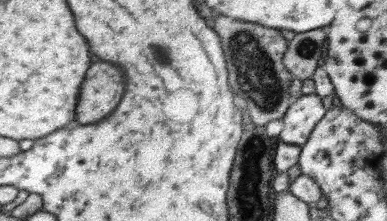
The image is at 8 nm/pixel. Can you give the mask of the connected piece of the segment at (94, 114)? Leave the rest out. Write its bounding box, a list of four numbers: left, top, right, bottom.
[77,62,125,124]

